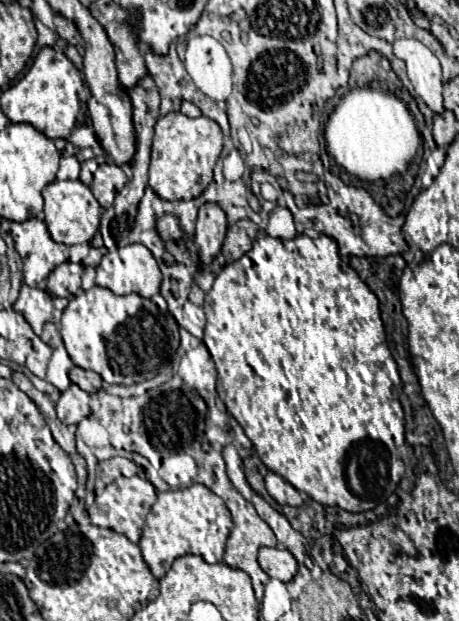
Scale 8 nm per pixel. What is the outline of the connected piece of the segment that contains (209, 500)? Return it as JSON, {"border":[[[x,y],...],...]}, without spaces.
{"border":[[[192,484],[182,490],[158,492],[146,526],[140,538],[140,550],[156,578],[162,578],[172,562],[184,554],[202,556],[208,564],[220,562],[224,556],[228,534],[232,530],[232,516],[222,498],[202,484]]]}

